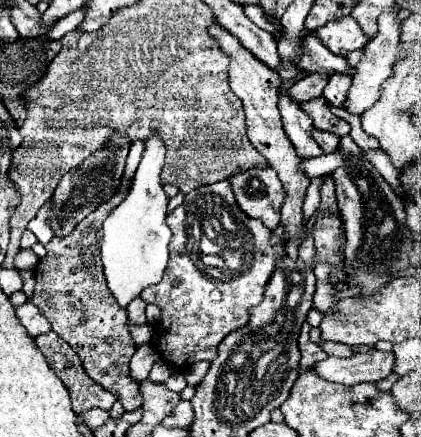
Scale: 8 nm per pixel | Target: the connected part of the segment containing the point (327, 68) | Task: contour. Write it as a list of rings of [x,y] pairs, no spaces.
[[[308,32],[308,38],[300,42],[300,48],[304,54],[300,56],[300,68],[308,70],[310,74],[326,74],[332,76],[334,72],[348,72],[354,74],[354,70],[346,64],[346,58],[332,54],[318,38],[314,32]]]

